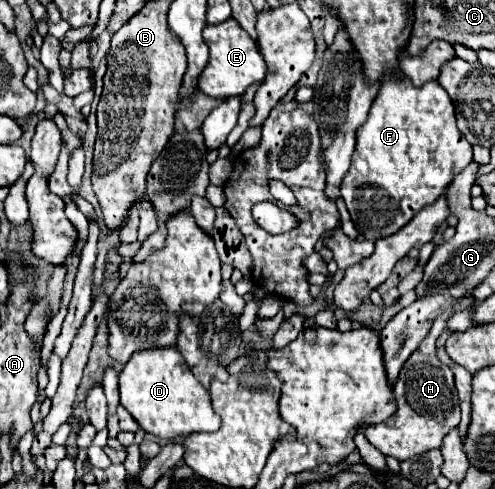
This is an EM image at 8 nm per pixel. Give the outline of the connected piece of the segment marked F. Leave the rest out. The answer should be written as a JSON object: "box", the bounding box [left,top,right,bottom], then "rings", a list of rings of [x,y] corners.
{"box":[341,76,471,240],"rings":[[[405,76],[383,80],[367,122],[357,130],[351,168],[341,184],[341,196],[357,232],[369,240],[387,238],[399,232],[423,206],[433,204],[441,194],[445,194],[447,184],[451,184],[451,180],[471,164],[471,158],[471,144],[463,140],[463,134],[455,124],[455,106],[435,80],[421,88],[413,86]]]}

